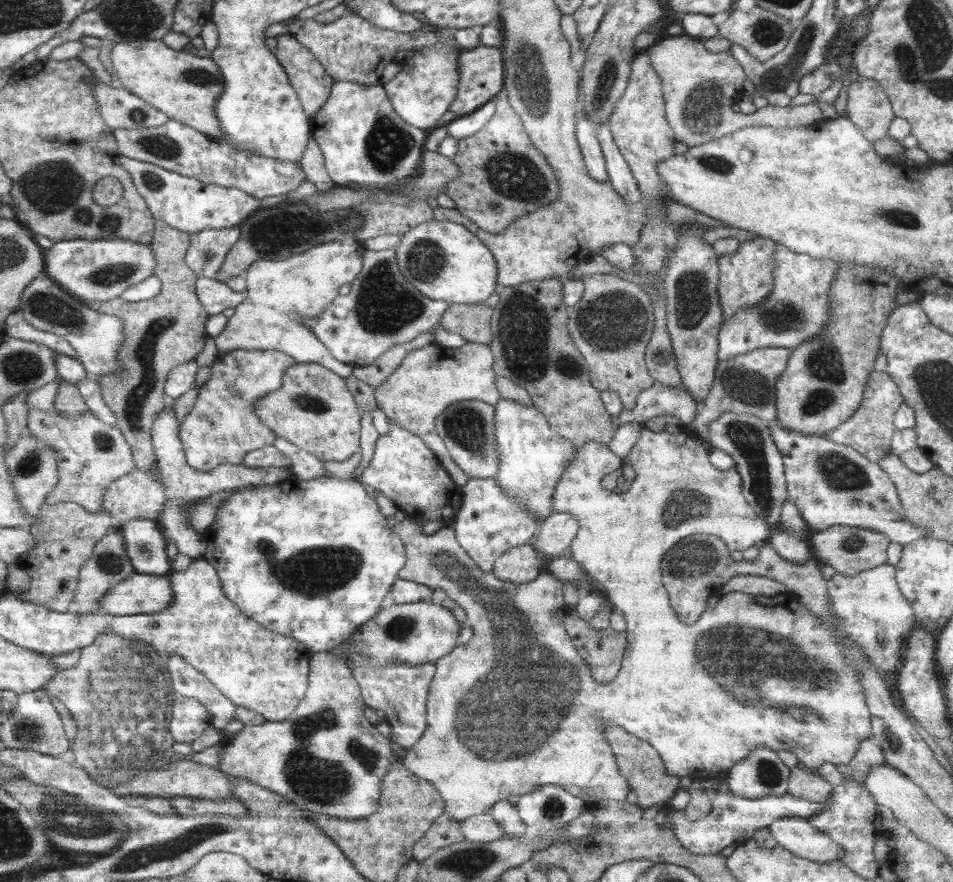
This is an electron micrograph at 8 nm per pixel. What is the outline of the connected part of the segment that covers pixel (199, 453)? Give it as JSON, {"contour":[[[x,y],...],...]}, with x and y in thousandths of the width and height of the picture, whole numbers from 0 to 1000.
{"contour":[[[247,396],[231,401],[221,415],[217,434],[209,441],[204,463],[189,482],[196,525],[218,535],[231,527],[254,526],[260,512],[285,505],[291,494],[273,478],[269,458],[295,439],[298,421],[308,412],[302,400],[284,396]]]}

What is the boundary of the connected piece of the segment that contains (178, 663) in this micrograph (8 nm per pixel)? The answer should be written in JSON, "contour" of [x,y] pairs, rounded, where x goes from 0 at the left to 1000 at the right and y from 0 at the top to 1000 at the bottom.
{"contour":[[[177,741],[174,751],[177,771],[185,791],[205,791],[225,810],[222,822],[231,827],[246,816],[248,800],[218,771],[214,763],[186,741]]]}

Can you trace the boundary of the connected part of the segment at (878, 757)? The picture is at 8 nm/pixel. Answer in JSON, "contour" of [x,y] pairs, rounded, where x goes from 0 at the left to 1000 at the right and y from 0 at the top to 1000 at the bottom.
{"contour":[[[912,834],[902,840],[900,851],[896,855],[894,863],[890,867],[879,866],[877,872],[886,882],[905,888],[909,885],[913,871],[918,867],[929,867],[928,854],[919,840]]]}

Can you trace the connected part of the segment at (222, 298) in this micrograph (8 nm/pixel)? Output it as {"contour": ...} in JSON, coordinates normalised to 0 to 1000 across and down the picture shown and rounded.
{"contour":[[[207,314],[205,327],[208,341],[219,358],[232,356],[240,349],[246,350],[258,340],[257,331],[246,331],[229,314]]]}

